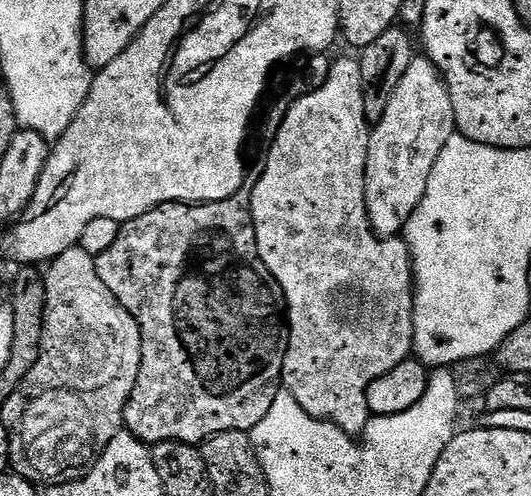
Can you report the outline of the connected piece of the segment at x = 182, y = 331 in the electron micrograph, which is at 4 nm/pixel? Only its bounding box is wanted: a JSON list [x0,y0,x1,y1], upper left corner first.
[95,184,286,444]

